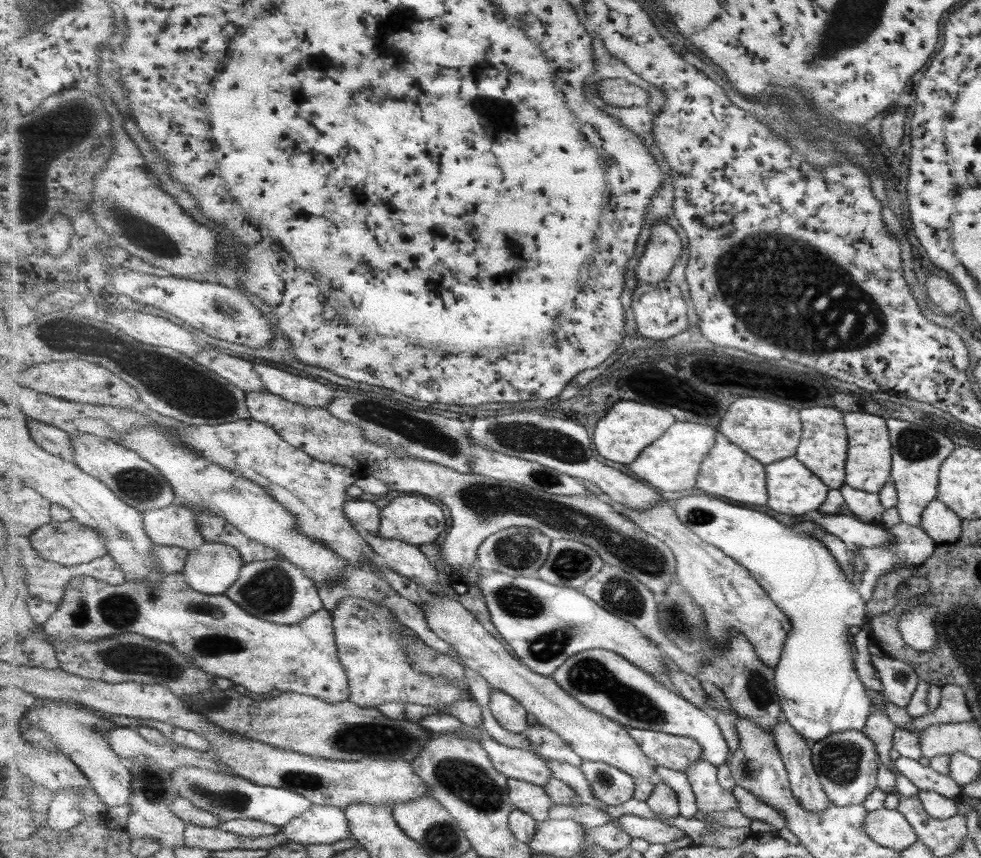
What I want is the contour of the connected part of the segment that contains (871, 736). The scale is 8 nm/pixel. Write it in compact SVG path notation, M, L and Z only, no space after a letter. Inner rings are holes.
M880 708L869 713L862 728L863 734L874 744L878 760L883 765L890 761L889 750L892 748L894 726L888 721L888 715Z

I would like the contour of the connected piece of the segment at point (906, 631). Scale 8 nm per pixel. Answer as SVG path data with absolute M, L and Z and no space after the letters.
M920 604L903 614L897 623L897 630L903 642L916 651L925 652L935 644L934 606Z

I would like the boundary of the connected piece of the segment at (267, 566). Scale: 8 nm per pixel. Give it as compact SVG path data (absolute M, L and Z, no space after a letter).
M285 558L248 562L242 568L237 582L226 594L251 615L275 621L277 624L299 624L308 616L324 609L317 583L305 569Z

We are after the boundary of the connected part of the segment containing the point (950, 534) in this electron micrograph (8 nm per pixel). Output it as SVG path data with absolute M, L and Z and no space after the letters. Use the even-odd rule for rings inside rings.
M931 500L921 511L920 529L935 543L951 543L960 535L961 519L940 500Z

